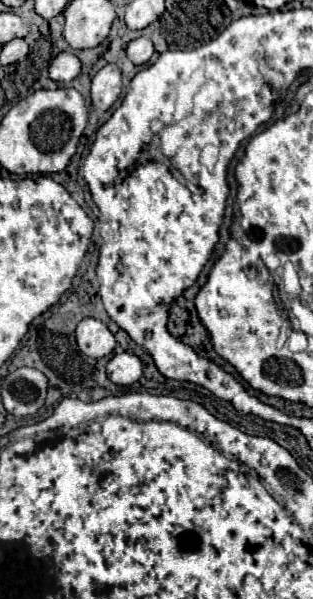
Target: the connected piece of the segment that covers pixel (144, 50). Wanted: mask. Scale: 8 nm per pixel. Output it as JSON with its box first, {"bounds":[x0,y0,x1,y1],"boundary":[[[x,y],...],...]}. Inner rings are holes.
{"bounds":[127,38,155,66],"boundary":[[[137,38],[137,40],[129,42],[129,46],[127,46],[127,58],[137,66],[149,62],[153,52],[155,52],[155,48],[149,38]]]}

